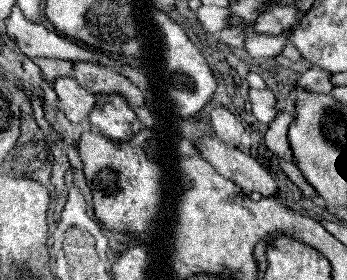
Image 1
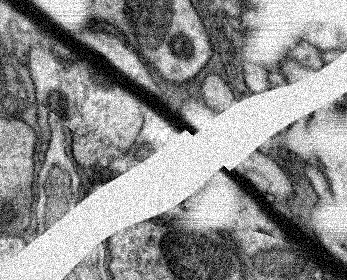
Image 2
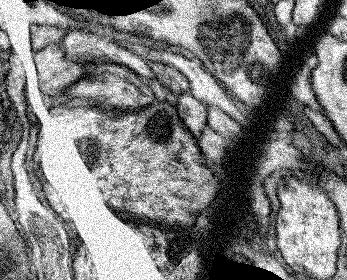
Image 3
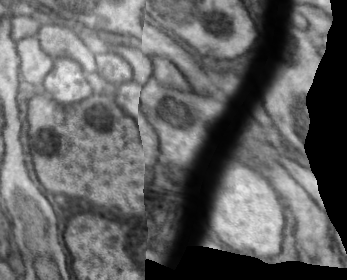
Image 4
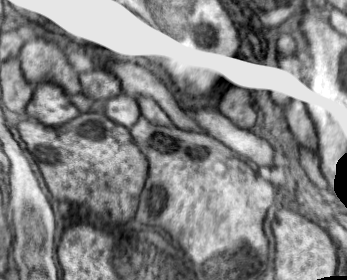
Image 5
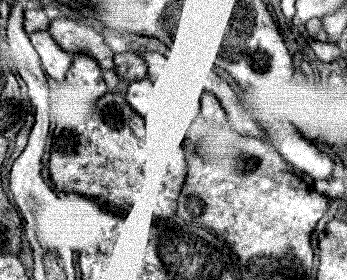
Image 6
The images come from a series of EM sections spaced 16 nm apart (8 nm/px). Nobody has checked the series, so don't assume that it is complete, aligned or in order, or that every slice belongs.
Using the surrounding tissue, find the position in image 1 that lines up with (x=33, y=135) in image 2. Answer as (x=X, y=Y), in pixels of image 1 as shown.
(x=45, y=194)

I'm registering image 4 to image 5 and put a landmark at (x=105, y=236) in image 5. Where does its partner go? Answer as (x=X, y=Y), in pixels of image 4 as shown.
(x=117, y=225)

